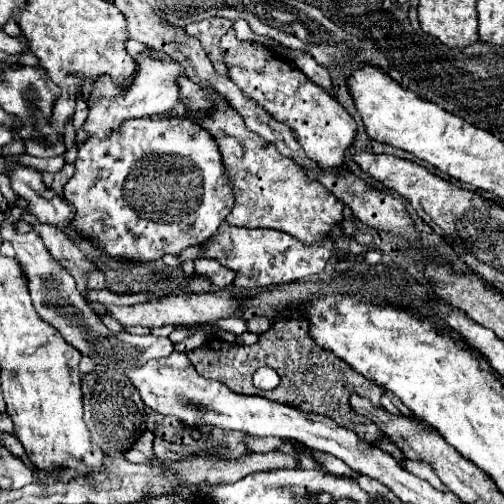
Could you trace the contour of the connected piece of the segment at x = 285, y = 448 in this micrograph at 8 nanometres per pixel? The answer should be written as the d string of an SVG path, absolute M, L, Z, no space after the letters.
M284 440L282 442L282 446L278 448L280 452L284 452L284 454L288 454L288 456L292 456L296 462L300 462L300 454L306 454L308 458L314 458L314 454L312 454L312 450L310 448L306 448L306 446L302 446L300 442L296 442L296 440Z

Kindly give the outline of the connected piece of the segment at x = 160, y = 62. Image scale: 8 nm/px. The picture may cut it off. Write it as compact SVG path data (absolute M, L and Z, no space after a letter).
M152 50L152 54L142 54L136 58L138 72L134 76L132 86L118 88L108 76L100 76L94 80L92 98L88 102L88 118L84 122L84 128L90 136L108 136L112 130L116 130L124 120L130 118L146 118L146 116L160 116L170 110L180 100L180 88L176 84L176 78L184 72L182 66L166 56L164 52Z

